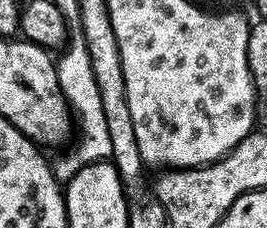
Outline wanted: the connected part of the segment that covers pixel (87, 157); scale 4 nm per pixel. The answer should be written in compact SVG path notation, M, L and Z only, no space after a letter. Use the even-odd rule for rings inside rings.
M75 34L68 39L58 57L59 85L71 106L71 111L77 117L77 139L75 149L67 152L59 161L54 161L53 171L55 179L66 182L81 170L81 166L92 164L98 160L106 160L113 150L113 142L109 142L109 125L105 122L105 109L101 106L101 90L97 90L97 82L93 78L93 66L89 62L89 50L85 46L82 34ZM79 136L79 141L78 140Z

